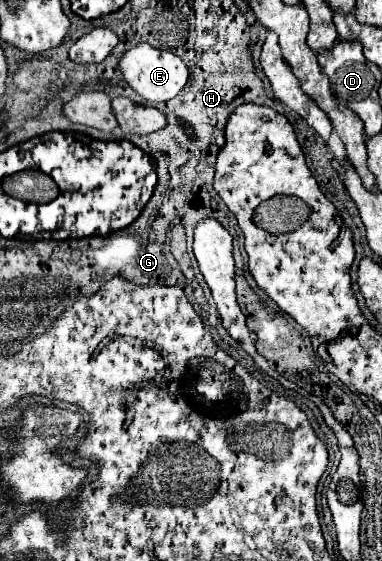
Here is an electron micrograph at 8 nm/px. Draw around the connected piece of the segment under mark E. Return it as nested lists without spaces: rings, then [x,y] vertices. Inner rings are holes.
[[[140,43],[132,47],[120,61],[120,71],[124,73],[124,79],[130,83],[130,87],[142,95],[146,101],[160,103],[160,101],[170,101],[176,97],[186,81],[188,81],[188,67],[182,63],[180,57],[176,57],[170,51],[160,51],[148,43]]]

